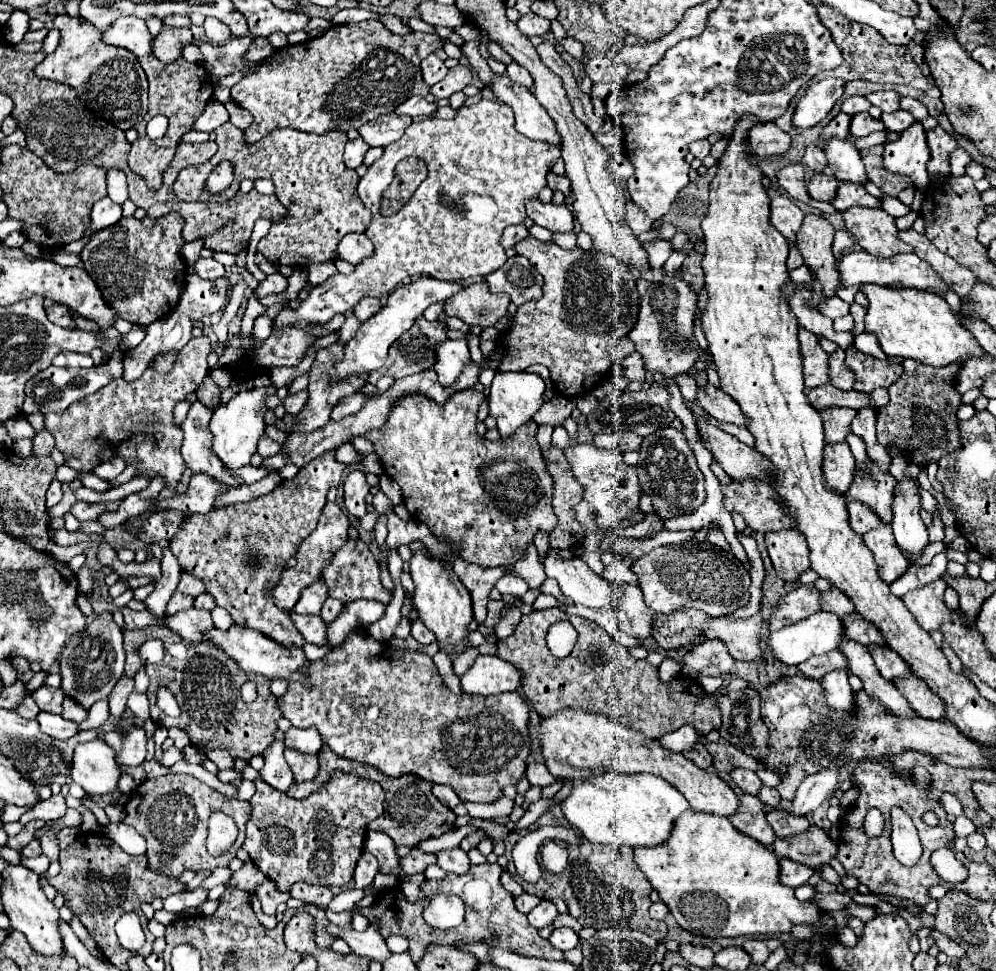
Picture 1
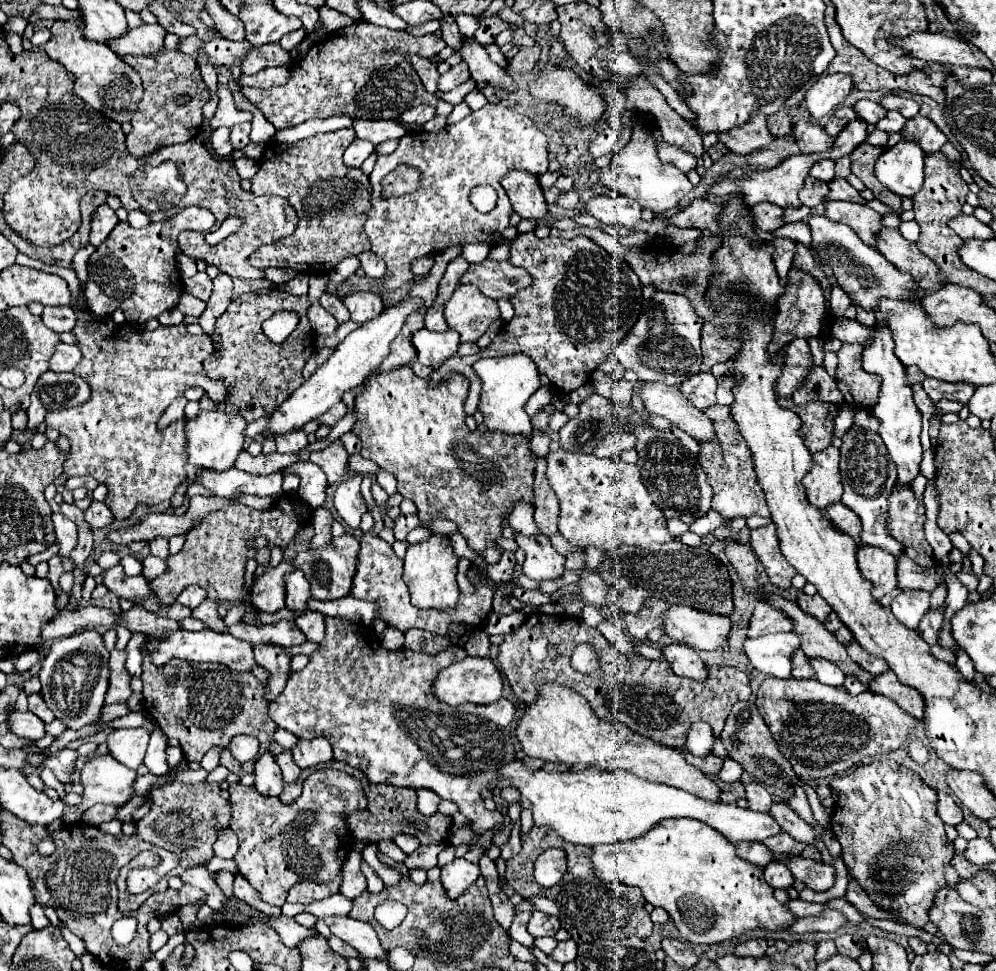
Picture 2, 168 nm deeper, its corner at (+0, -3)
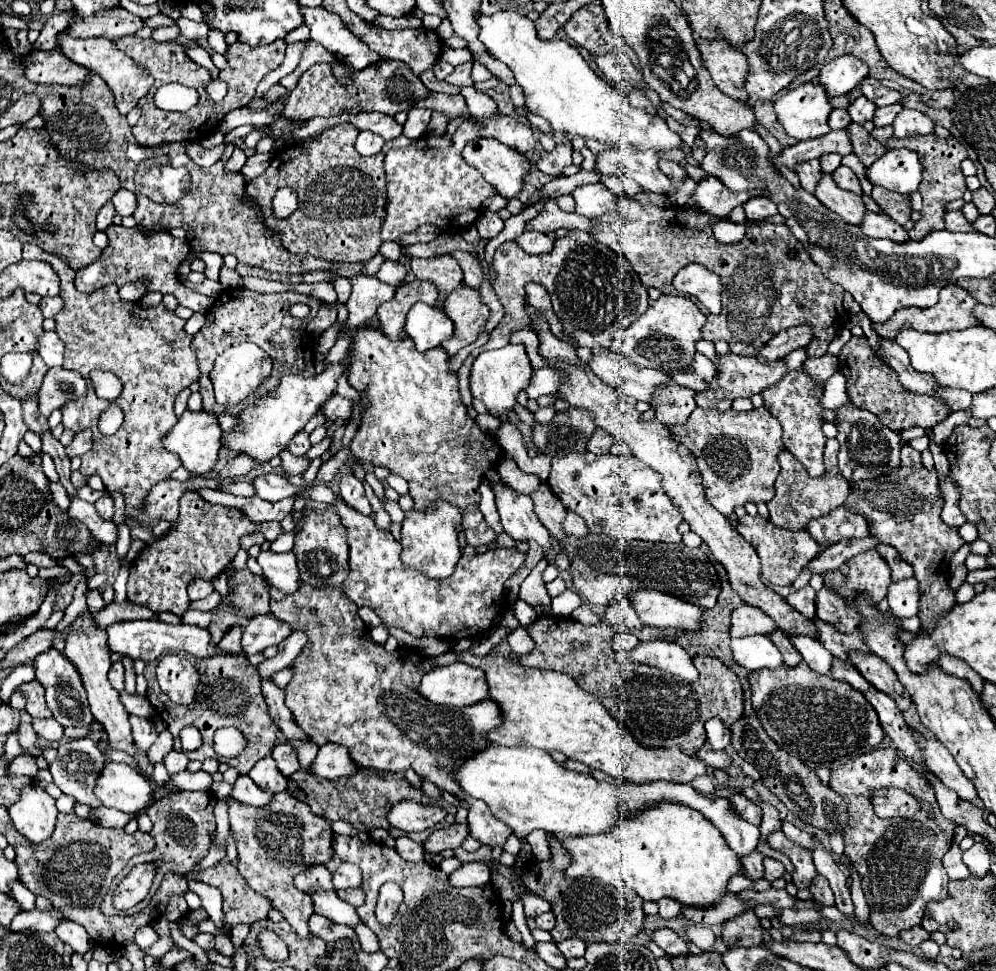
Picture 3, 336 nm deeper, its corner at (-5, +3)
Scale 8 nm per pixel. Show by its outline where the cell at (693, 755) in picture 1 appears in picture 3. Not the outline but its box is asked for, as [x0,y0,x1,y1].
[697,742,731,768]

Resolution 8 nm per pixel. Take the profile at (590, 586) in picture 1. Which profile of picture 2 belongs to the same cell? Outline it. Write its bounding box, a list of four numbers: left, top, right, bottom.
[516,534,566,580]

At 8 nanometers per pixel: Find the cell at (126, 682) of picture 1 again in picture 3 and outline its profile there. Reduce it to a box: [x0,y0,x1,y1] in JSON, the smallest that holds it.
[107,662,125,692]

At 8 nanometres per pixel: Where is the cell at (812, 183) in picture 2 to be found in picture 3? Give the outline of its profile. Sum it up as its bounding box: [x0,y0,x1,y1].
[795,160,821,192]

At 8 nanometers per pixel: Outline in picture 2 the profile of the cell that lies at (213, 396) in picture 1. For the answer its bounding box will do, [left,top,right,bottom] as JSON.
[200,288,314,422]

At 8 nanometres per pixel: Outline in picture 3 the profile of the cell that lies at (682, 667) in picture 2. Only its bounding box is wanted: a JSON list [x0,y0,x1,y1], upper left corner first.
[615,642,697,682]

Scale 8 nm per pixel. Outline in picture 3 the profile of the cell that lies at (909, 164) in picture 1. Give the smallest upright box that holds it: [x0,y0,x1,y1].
[865,150,921,194]

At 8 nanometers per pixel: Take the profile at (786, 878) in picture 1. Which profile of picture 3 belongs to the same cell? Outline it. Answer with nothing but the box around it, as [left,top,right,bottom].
[763,858,785,882]

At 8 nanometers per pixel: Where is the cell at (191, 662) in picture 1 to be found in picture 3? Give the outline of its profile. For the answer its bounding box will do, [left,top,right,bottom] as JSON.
[145,654,277,774]

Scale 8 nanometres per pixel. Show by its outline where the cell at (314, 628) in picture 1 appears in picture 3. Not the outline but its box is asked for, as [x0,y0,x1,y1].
[243,614,289,656]

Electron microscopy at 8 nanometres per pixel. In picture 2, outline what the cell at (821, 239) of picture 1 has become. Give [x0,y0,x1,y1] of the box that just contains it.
[776,268,826,346]

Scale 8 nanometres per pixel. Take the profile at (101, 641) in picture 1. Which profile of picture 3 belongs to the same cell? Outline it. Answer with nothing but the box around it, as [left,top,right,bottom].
[35,648,93,728]

